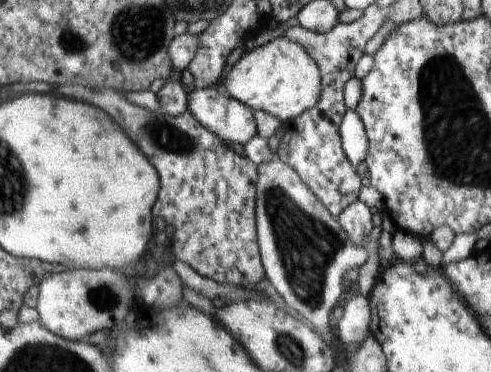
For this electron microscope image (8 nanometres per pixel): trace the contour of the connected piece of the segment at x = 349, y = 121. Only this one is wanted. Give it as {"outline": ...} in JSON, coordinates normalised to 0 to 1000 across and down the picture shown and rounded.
{"outline":[[[709,293],[707,304],[699,309],[692,360],[707,427],[721,452],[731,449],[731,438],[741,433],[747,406],[752,406],[752,374],[747,374],[739,328],[723,296]]]}

